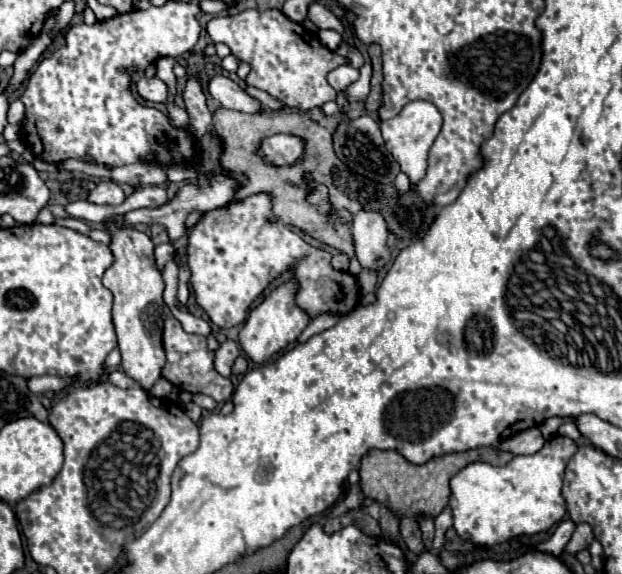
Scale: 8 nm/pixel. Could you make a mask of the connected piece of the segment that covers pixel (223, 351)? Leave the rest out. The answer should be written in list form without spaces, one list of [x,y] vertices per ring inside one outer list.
[[[226,341],[226,343],[222,343],[220,347],[218,347],[218,351],[216,351],[216,359],[214,359],[214,367],[216,367],[216,371],[220,373],[220,375],[224,375],[224,377],[230,377],[230,373],[232,373],[232,365],[234,365],[234,359],[240,355],[240,349],[238,349],[238,345],[234,343],[234,341]]]

